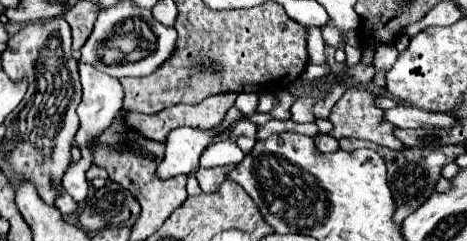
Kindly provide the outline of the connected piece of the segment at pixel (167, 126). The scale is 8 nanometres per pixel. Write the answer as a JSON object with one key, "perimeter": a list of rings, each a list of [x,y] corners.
{"perimeter":[[[237,93],[213,95],[199,105],[175,105],[155,115],[139,115],[129,113],[127,123],[141,135],[165,141],[165,137],[177,127],[193,127],[193,129],[215,129],[225,119],[227,111],[235,105]]]}

